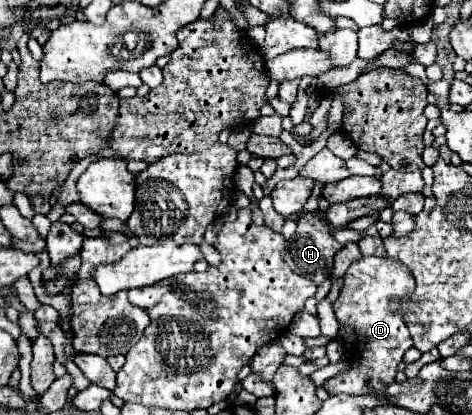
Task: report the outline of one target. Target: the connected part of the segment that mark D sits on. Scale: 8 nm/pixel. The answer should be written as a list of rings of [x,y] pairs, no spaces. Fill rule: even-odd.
[[[360,258],[344,274],[344,286],[334,302],[334,314],[340,324],[354,330],[356,340],[350,348],[350,366],[338,376],[324,382],[328,394],[384,394],[386,386],[394,382],[398,364],[408,348],[412,348],[412,338],[404,316],[408,314],[410,294],[414,290],[414,278],[396,262],[394,258]],[[398,300],[400,308],[394,312],[390,304]]]

